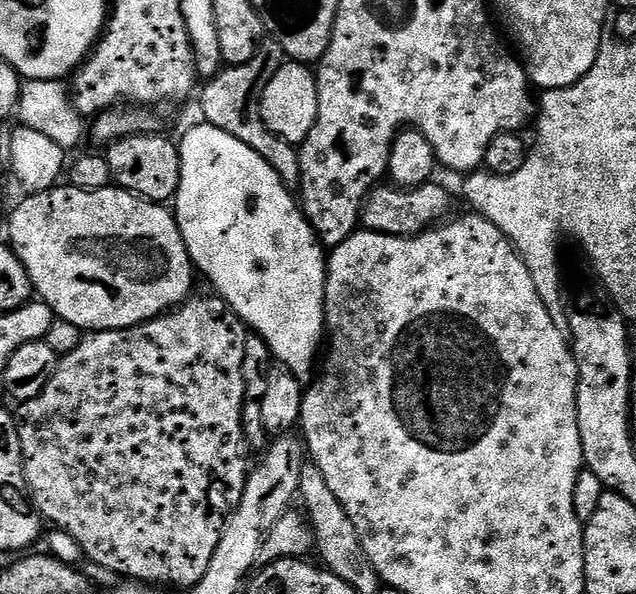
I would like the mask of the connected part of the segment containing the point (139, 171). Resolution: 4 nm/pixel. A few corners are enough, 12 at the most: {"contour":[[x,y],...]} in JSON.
{"contour":[[163,133],[107,147],[115,185],[168,204],[180,187],[180,147]]}

